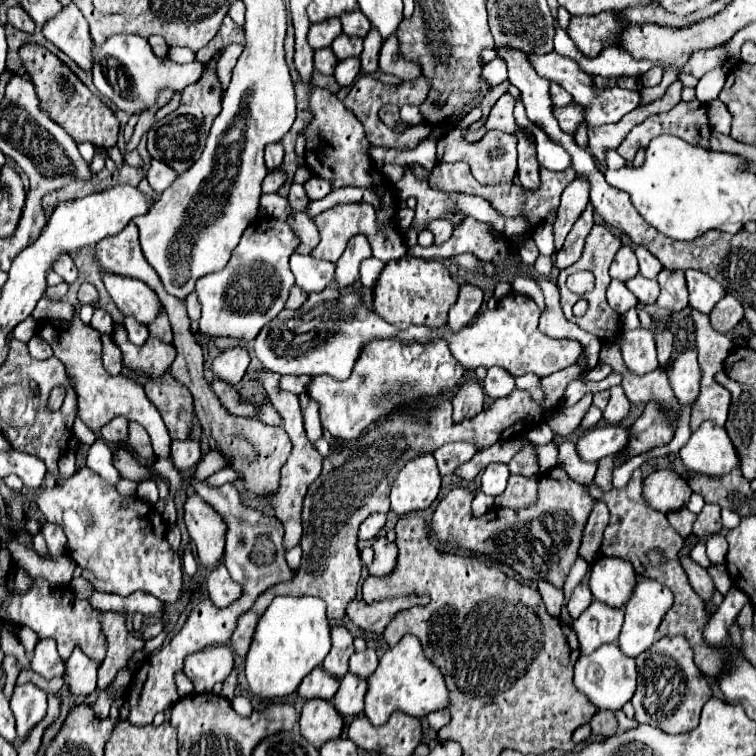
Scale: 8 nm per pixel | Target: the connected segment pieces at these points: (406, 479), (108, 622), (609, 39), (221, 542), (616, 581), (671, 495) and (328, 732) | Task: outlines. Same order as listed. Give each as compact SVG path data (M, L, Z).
M423 454L411 460L391 486L391 510L397 516L425 510L439 494L441 476L433 454Z
M99 610L99 622L103 632L107 634L107 654L99 668L97 680L113 680L117 670L127 664L131 652L143 648L145 640L135 638L125 624L125 616L121 612L103 612Z
M603 12L597 16L573 16L567 32L583 54L595 58L603 44L615 46L615 36L623 26L617 12Z
M197 494L185 502L185 524L191 540L197 546L201 566L215 568L223 560L225 548L225 524L223 518Z
M601 556L591 566L589 588L595 600L611 608L621 608L633 596L635 580L637 574L631 562Z
M657 470L645 478L643 496L651 508L667 514L689 504L691 488L675 470Z
M307 700L299 716L301 736L315 748L321 748L329 740L337 740L343 732L343 716L327 700Z

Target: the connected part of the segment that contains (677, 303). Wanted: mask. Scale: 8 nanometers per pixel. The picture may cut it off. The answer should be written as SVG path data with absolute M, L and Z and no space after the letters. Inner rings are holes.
M661 270L657 282L659 282L659 288L661 288L661 294L657 298L657 306L659 308L667 308L667 310L673 310L673 312L679 312L679 310L689 306L687 284L685 284L683 272Z

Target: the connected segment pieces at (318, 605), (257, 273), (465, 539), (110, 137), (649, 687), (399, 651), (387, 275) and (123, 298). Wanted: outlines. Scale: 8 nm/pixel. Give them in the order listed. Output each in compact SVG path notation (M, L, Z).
M275 596L259 618L245 658L249 690L259 698L281 698L297 690L299 682L323 664L331 650L325 602L315 596Z
M265 216L265 218L257 218L255 224L247 226L247 230L241 236L241 242L237 244L235 252L231 254L231 260L227 262L227 268L223 268L223 272L207 274L207 276L199 278L195 284L195 292L199 296L199 302L203 304L203 312L201 312L201 320L199 320L201 332L209 334L213 338L215 336L233 336L243 342L253 342L255 336L259 334L259 330L283 310L289 290L295 284L295 278L289 270L289 256L293 254L297 244L299 244L297 236L289 228L289 224L283 220L271 220L271 216Z
M559 466L545 472L539 480L539 500L533 506L511 510L511 508L491 508L483 516L473 516L471 502L473 492L467 488L453 488L437 506L431 532L443 546L465 548L475 554L489 554L489 558L503 562L515 570L519 576L525 570L543 570L545 580L555 588L563 588L563 582L577 560L581 534L587 518L597 504L589 494L589 488L575 482Z
M23 44L19 48L19 56L23 66L27 68L31 82L35 84L35 92L41 100L39 108L47 112L47 116L57 122L77 144L91 142L93 146L115 146L119 136L119 120L115 114L49 50L41 44Z
M683 636L661 638L637 656L637 692L631 698L637 722L655 724L671 734L689 732L699 724L699 712L709 698L709 682L695 666L693 652Z
M407 634L393 648L389 648L379 660L377 670L367 680L369 688L365 694L365 716L373 726L383 726L395 710L409 716L423 718L433 710L441 710L447 704L447 688L441 672L423 656L421 644L415 636Z
M403 256L385 264L373 286L375 312L389 324L405 330L413 324L439 328L447 322L447 310L457 300L459 284L453 280L449 268L439 260L425 260L415 256Z
M103 274L103 282L125 316L133 316L141 324L151 324L159 316L161 302L147 284L115 274Z

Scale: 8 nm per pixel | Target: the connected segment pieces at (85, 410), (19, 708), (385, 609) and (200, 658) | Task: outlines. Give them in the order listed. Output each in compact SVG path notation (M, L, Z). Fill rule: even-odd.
M79 316L73 320L59 320L59 318L49 318L43 322L39 328L39 334L53 344L55 356L65 364L69 376L73 376L73 386L79 398L79 416L81 420L95 432L99 434L99 428L107 424L107 420L115 416L125 416L127 420L139 422L151 436L155 456L159 458L169 458L169 446L171 438L167 434L167 426L157 410L157 406L147 398L143 386L133 378L125 376L111 376L105 372L103 362L101 362L101 336L95 332L89 324L83 324Z
M33 684L15 686L15 692L11 696L11 710L17 720L17 738L23 742L29 732L45 718L47 694Z
M399 596L393 600L381 600L375 606L367 606L365 602L361 606L357 600L351 600L347 604L345 616L359 628L381 634L395 612L403 608L413 608L415 604L427 604L427 600L429 600L427 596Z
M207 646L185 660L185 676L193 682L195 692L211 692L233 670L233 652L229 646Z

